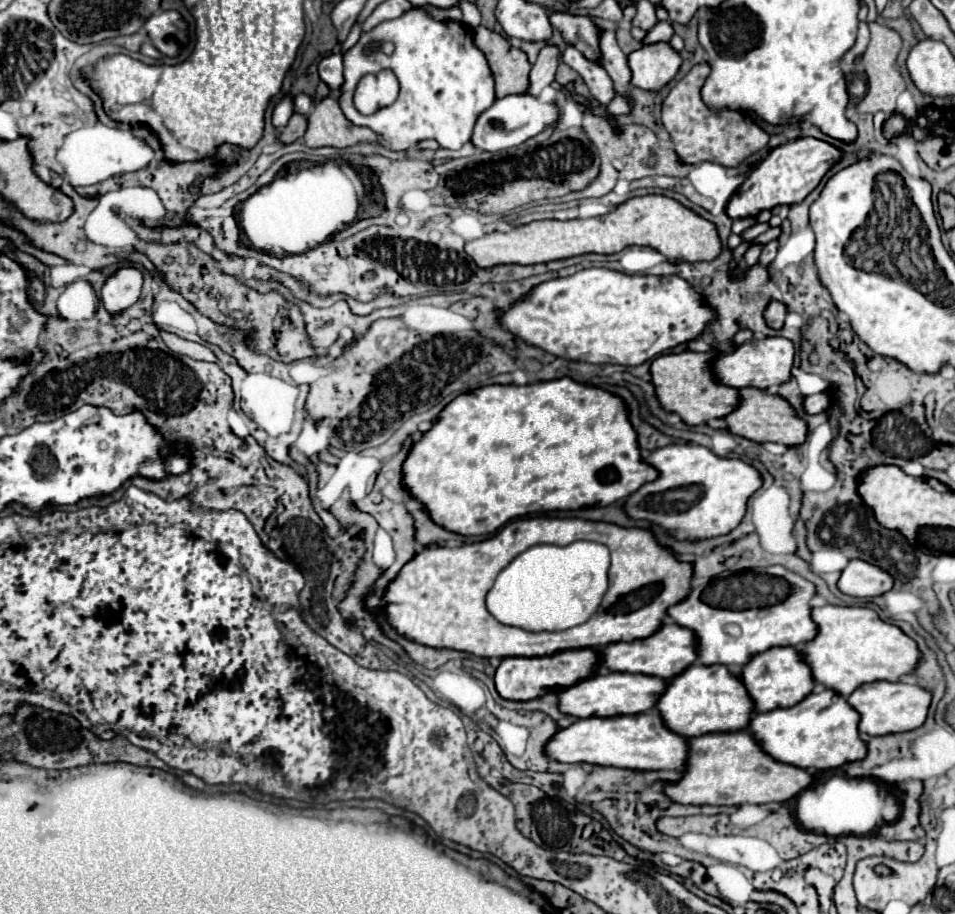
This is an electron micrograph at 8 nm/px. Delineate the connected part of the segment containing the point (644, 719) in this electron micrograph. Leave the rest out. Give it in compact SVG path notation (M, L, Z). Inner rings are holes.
M645 711L637 715L615 715L615 717L587 717L559 729L547 743L545 755L559 763L593 763L605 767L653 771L653 769L673 769L683 767L683 737L671 735L655 711Z

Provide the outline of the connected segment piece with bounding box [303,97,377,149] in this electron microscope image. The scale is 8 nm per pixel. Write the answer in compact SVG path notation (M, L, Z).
M333 97L315 103L309 115L309 127L305 131L305 143L309 147L349 147L355 143L375 143L377 135L367 127L353 125L341 111Z

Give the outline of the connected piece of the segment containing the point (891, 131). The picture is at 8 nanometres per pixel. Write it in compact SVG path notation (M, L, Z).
M895 113L887 123L885 123L885 127L883 127L883 131L885 131L885 135L891 139L891 137L897 137L897 135L901 135L901 133L905 133L905 129L907 129L907 119L903 117L903 115L899 115L899 113Z

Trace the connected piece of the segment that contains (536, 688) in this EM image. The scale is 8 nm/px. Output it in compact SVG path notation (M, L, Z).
M569 649L545 657L503 657L495 671L495 689L503 699L529 701L563 687L571 687L581 679L591 677L599 669L599 657L593 649Z

